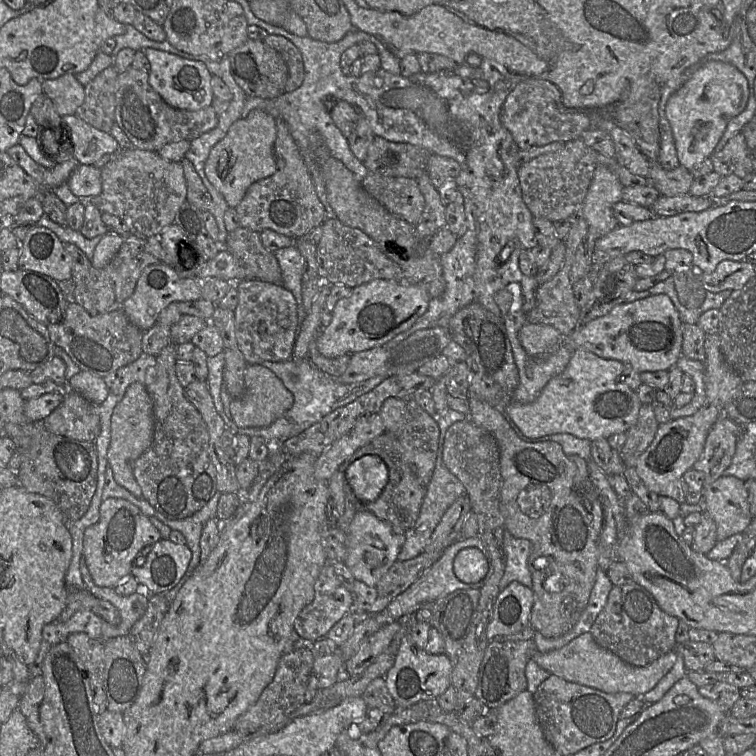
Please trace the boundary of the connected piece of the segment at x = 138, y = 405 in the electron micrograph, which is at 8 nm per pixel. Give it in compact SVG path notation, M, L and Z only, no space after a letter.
M130 384L122 400L114 407L110 424L110 443L107 461L112 469L115 482L137 498L142 491L133 475L133 464L152 444L154 435L153 405L144 384Z

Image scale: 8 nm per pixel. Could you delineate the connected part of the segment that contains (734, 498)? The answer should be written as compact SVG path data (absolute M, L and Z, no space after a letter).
M721 476L714 482L704 485L701 505L703 512L708 513L716 524L717 541L741 534L752 521L745 483L734 476Z

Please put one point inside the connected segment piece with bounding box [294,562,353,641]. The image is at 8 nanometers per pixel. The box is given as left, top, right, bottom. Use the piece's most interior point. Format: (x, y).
(332, 600)

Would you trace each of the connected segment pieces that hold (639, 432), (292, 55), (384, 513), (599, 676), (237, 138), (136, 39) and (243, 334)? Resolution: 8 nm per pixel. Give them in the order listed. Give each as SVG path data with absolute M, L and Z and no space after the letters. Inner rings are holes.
M642 405L638 419L627 430L626 442L620 450L625 467L635 467L638 457L654 440L658 426L651 405Z
M268 34L263 42L275 49L284 59L288 68L288 78L284 91L292 92L300 87L304 79L304 65L300 51L297 47L280 35Z
M412 398L406 399L405 424L400 432L384 432L368 444L360 447L338 469L344 472L345 500L353 504L357 511L368 511L379 519L389 522L395 530L406 531L416 522L433 476L437 457L439 426L437 417L428 414ZM364 455L376 455L387 465L388 482L379 497L369 503L359 501L345 479L345 471L355 460Z
M590 632L583 633L560 649L547 653L535 652L534 660L541 668L569 682L578 683L606 693L630 693L642 697L652 690L671 670L677 660L674 650L664 654L647 666L634 666L598 645Z
M252 110L246 117L232 123L226 135L211 148L208 158L204 163L204 173L208 181L224 197L229 207L235 208L240 203L251 184L276 172L275 139L275 118L262 110Z
M132 24L126 25L126 31L124 34L113 38L116 42L115 48L112 52L113 59L118 54L118 52L124 48L131 48L134 51L142 51L142 49L145 48L153 48L156 50L162 50L171 54L175 54L189 60L194 60L194 57L198 56L195 54L187 54L187 52L178 50L167 40L162 42L151 40L139 32Z
M241 280L233 283L238 292L234 312L235 335L238 347L248 365L282 362L292 358L298 331L297 304L293 294L282 285L260 280Z

